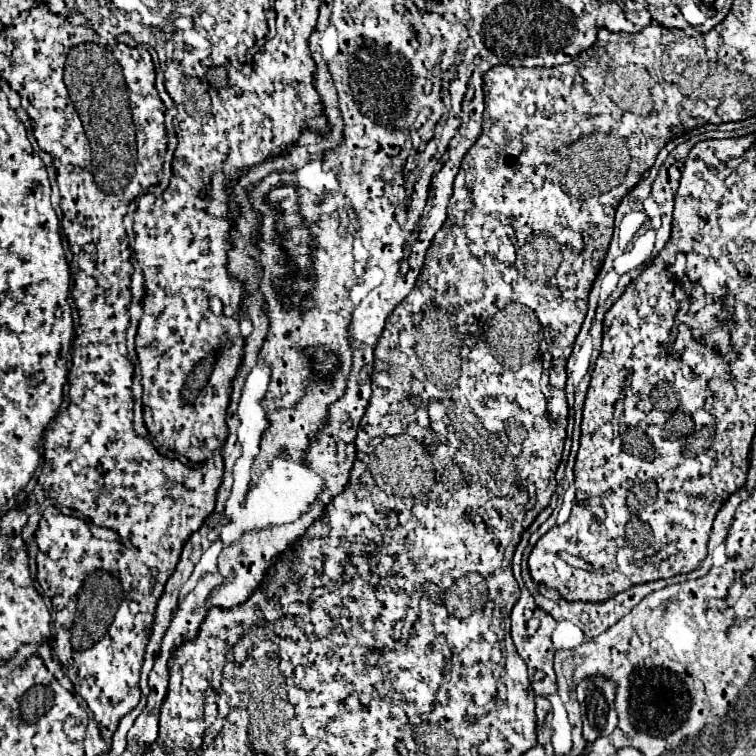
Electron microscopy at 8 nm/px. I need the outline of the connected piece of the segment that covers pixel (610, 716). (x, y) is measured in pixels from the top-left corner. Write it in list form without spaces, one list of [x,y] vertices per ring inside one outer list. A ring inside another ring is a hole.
[[[606,679],[582,681],[576,687],[578,703],[582,705],[582,733],[586,743],[610,735],[616,729],[618,717],[614,709],[616,685]]]

